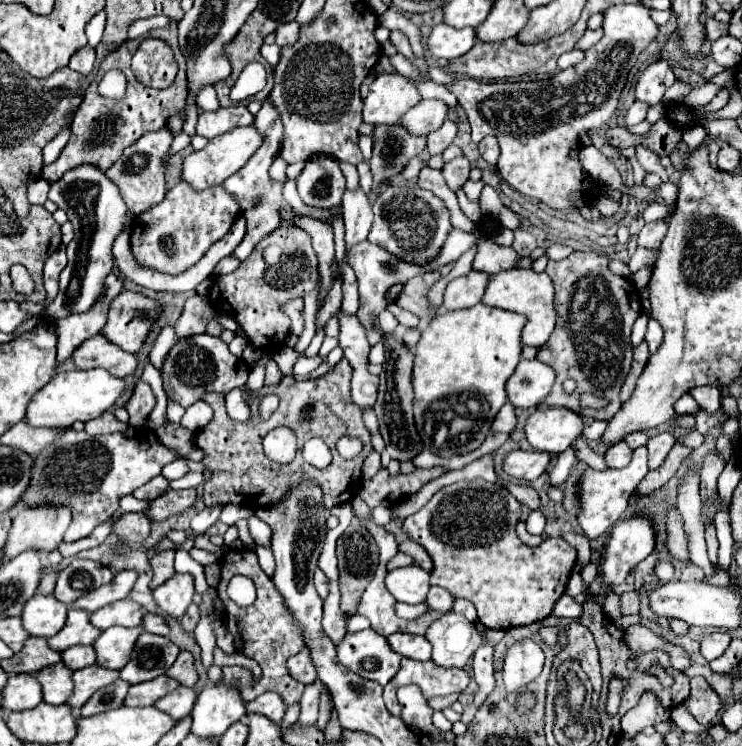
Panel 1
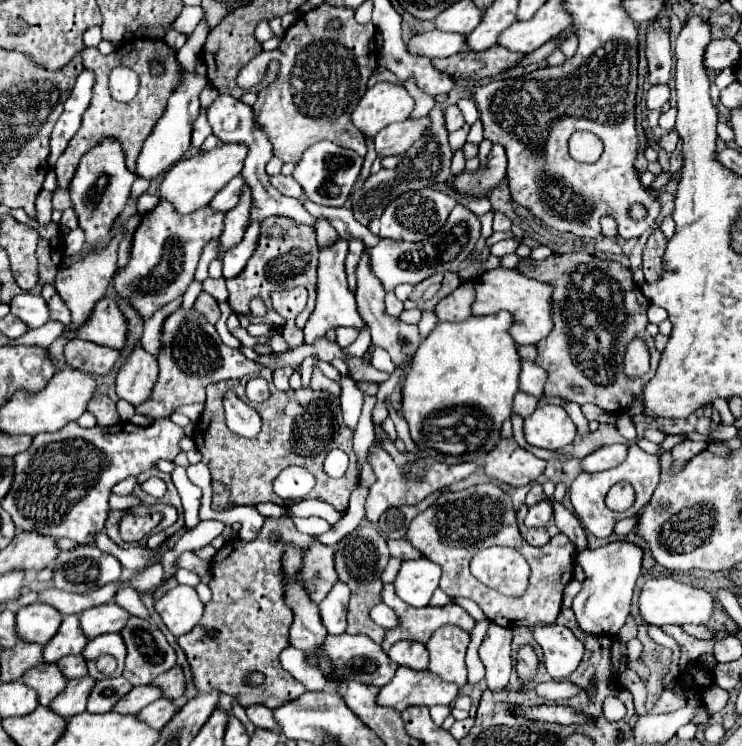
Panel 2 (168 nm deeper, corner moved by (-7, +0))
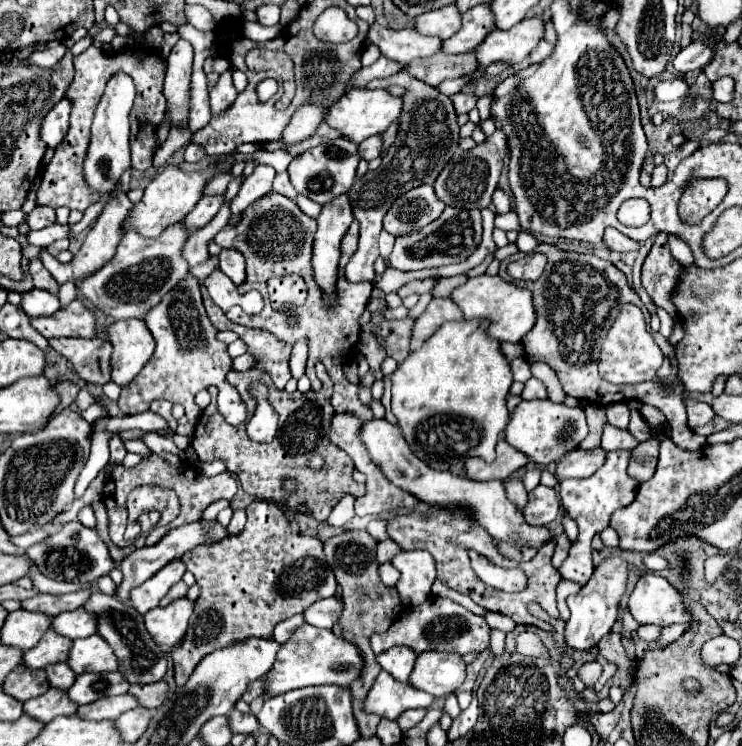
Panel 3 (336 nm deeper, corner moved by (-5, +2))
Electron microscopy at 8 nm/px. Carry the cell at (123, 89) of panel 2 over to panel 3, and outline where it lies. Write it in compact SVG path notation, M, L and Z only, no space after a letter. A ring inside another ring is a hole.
M120 71L108 81L106 91L98 103L94 123L92 123L92 139L90 139L86 159L84 159L84 179L88 187L94 189L96 193L110 193L118 185L124 171L130 169L130 147L128 147L130 119L128 115L130 115L134 97L136 97L136 87L134 87L132 77Z

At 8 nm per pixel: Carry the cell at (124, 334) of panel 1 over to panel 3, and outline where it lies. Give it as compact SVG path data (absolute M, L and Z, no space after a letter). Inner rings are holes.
M80 299L72 301L66 309L60 309L46 319L32 319L30 323L46 339L56 339L56 337L92 339L96 337L96 331L98 331L96 315Z

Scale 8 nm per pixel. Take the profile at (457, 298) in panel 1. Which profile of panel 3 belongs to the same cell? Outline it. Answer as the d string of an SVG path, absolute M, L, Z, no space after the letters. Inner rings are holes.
M434 297L430 301L430 305L426 307L426 311L416 319L412 337L418 341L426 341L442 323L460 321L460 319L462 319L462 311L450 297L446 297L446 299Z

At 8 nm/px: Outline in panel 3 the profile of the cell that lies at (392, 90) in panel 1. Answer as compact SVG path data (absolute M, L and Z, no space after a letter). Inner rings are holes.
M350 89L346 97L340 99L328 113L328 125L342 131L342 135L354 143L362 143L364 139L386 131L402 113L402 97L390 95L386 89Z

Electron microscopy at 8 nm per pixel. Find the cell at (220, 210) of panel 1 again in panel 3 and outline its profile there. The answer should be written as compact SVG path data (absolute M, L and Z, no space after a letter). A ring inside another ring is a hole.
M182 223L166 227L158 237L142 237L138 231L128 231L120 241L114 259L90 275L90 279L82 279L82 283L78 283L80 295L90 299L98 309L102 309L106 315L112 315L114 319L142 321L170 289L186 279L190 265L182 257L182 249L188 237L190 233L186 227L182 227Z

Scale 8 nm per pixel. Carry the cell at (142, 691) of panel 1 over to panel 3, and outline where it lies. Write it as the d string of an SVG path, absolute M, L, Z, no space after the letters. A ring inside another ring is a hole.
M126 693L126 695L118 695L118 697L98 699L90 705L82 705L78 709L78 715L82 715L82 719L94 719L94 721L118 719L124 711L130 711L134 707L138 707L138 699L130 693Z

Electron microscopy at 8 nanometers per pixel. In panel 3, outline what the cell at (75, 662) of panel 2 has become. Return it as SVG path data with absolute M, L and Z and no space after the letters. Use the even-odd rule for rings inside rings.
M68 663L48 665L48 667L46 667L46 675L48 675L50 685L52 685L52 687L58 687L58 689L68 689L68 687L74 685L74 681L76 681L76 673L70 669Z

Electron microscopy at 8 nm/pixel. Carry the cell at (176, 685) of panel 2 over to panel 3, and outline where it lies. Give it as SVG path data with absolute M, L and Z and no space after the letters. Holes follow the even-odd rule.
M164 679L156 681L156 683L148 683L148 685L136 683L130 687L130 695L134 695L140 701L140 705L144 705L148 709L156 709L166 701L168 683Z

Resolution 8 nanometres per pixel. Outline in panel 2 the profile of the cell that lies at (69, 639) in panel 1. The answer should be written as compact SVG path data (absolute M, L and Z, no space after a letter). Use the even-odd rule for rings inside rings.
M66 615L58 633L52 637L52 641L48 641L48 645L42 651L44 663L56 663L58 659L62 659L66 655L80 655L84 651L86 641L88 639L84 639L78 617Z

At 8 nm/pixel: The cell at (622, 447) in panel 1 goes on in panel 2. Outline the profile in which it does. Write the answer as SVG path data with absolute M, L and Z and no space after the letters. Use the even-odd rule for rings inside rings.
M608 445L608 447L600 447L598 451L586 455L580 461L580 467L584 473L598 473L598 471L606 471L612 469L616 465L620 465L626 457L626 449L628 445Z

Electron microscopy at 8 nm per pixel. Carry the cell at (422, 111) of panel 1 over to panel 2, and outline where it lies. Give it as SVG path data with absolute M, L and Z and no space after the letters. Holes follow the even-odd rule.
M428 117L392 123L374 137L374 149L382 157L384 155L402 155L428 129L428 125L430 125Z

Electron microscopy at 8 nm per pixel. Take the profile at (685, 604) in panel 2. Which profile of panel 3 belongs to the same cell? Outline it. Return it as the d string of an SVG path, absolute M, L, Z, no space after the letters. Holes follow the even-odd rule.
M646 573L638 579L630 595L630 613L640 625L652 623L652 625L666 627L672 623L690 623L690 613L686 609L682 595L662 575L656 575L656 573Z

